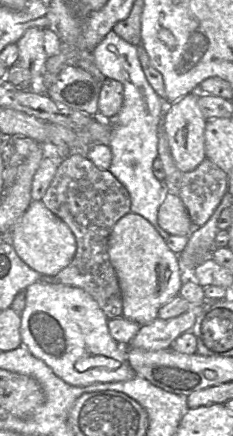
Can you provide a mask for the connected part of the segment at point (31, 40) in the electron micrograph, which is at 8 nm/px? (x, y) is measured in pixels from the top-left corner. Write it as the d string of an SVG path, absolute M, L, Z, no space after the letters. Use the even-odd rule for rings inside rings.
M31 27L25 31L16 43L19 53L16 64L30 72L32 89L27 90L34 92L44 92L44 66L47 60L44 48L44 29ZM42 73L43 77L41 79Z

